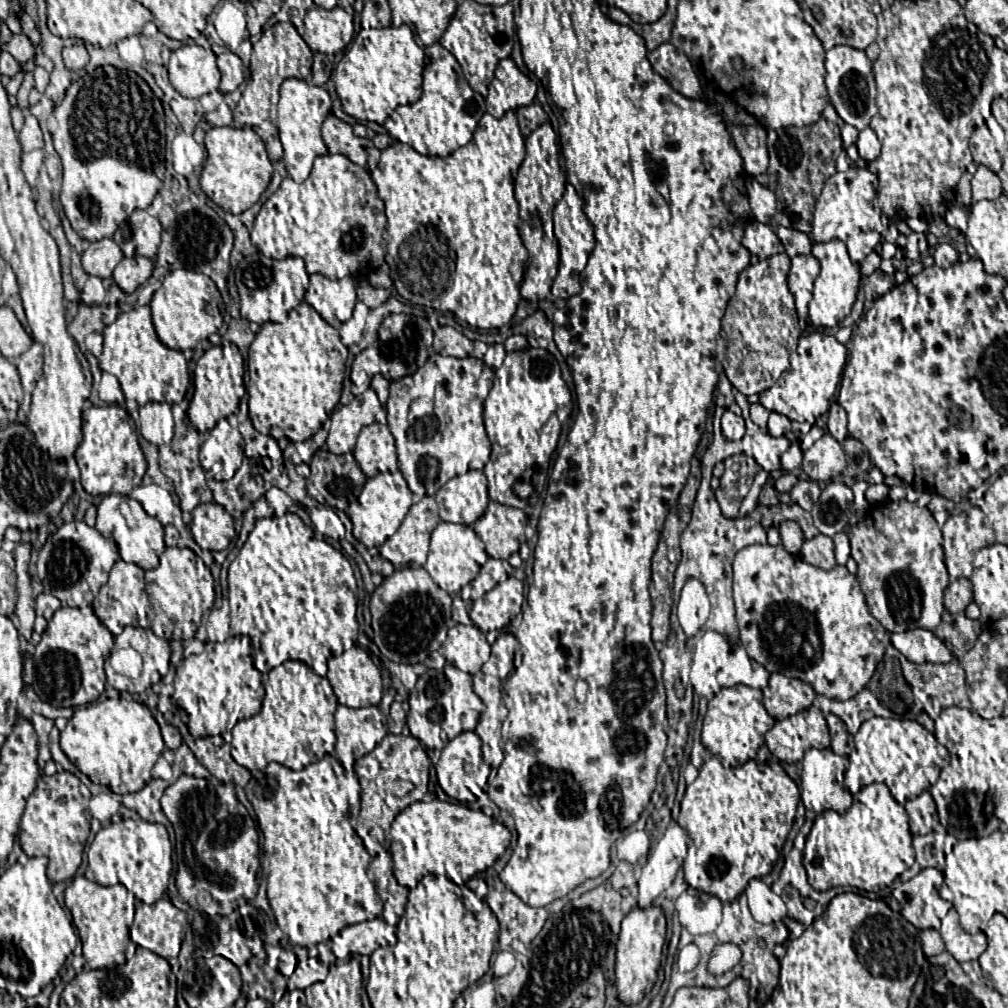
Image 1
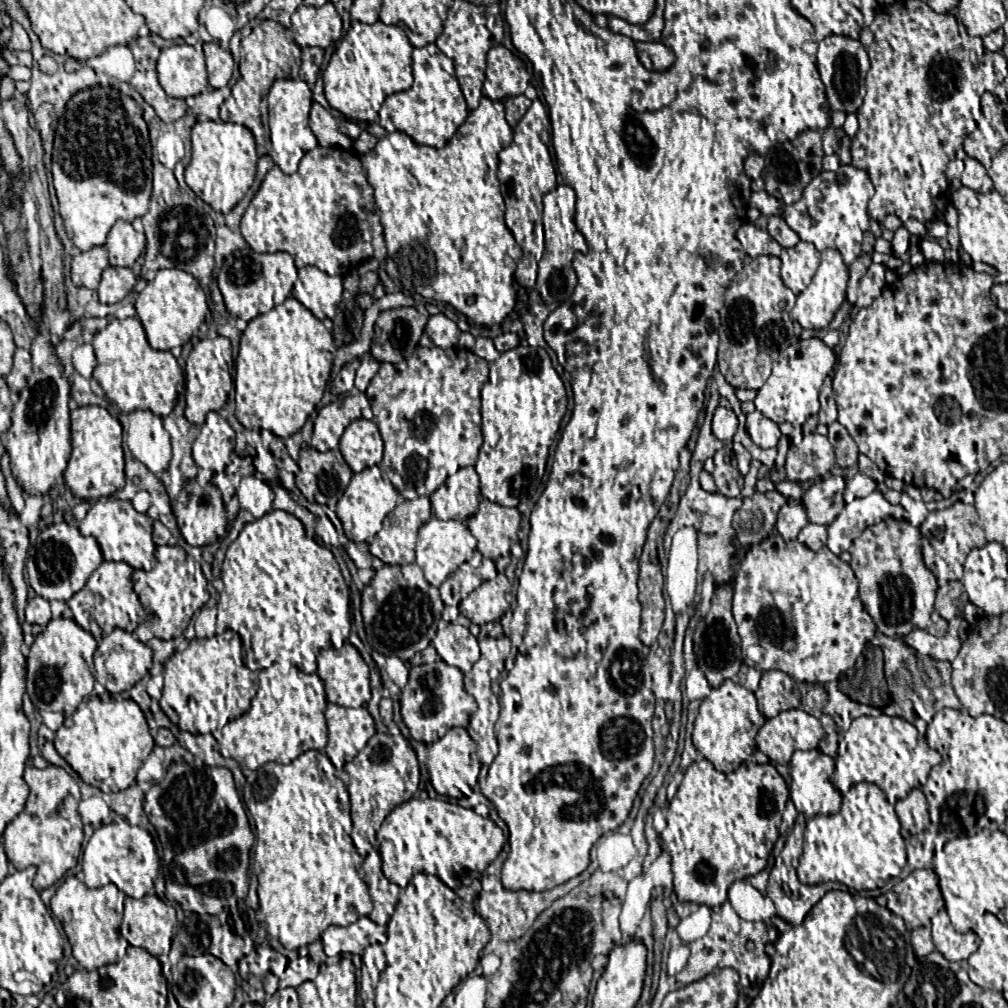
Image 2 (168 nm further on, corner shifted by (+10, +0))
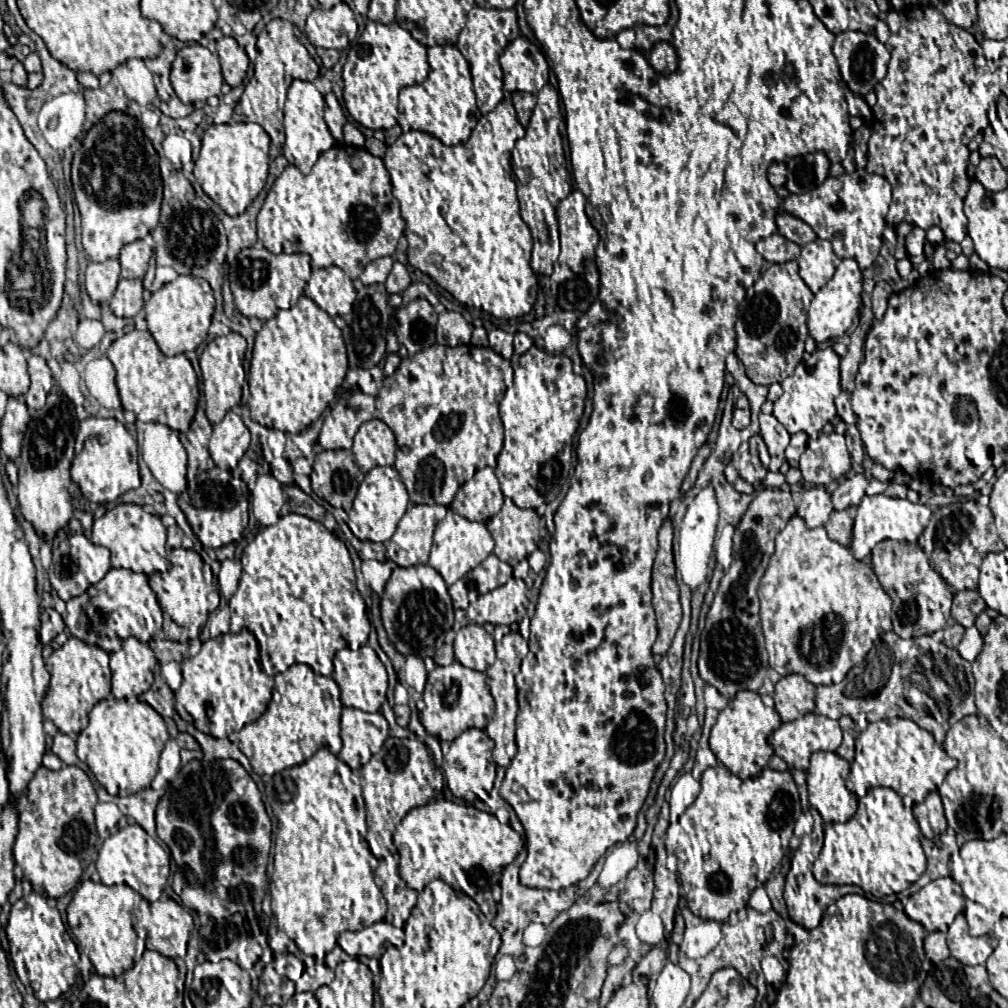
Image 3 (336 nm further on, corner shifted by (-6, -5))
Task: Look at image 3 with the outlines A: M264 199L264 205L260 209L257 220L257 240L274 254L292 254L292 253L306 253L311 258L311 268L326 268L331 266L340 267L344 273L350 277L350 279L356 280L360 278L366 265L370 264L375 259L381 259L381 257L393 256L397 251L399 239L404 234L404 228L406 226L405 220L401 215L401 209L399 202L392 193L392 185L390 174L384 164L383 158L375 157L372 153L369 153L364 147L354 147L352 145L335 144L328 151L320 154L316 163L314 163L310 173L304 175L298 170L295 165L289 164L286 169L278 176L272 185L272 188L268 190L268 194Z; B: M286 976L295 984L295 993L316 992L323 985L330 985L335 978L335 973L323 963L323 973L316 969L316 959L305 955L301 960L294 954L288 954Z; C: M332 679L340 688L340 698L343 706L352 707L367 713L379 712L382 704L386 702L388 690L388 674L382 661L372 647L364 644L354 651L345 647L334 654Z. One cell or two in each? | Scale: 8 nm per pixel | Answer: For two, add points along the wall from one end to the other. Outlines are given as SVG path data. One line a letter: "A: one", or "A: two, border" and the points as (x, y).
A: one
B: one
C: one

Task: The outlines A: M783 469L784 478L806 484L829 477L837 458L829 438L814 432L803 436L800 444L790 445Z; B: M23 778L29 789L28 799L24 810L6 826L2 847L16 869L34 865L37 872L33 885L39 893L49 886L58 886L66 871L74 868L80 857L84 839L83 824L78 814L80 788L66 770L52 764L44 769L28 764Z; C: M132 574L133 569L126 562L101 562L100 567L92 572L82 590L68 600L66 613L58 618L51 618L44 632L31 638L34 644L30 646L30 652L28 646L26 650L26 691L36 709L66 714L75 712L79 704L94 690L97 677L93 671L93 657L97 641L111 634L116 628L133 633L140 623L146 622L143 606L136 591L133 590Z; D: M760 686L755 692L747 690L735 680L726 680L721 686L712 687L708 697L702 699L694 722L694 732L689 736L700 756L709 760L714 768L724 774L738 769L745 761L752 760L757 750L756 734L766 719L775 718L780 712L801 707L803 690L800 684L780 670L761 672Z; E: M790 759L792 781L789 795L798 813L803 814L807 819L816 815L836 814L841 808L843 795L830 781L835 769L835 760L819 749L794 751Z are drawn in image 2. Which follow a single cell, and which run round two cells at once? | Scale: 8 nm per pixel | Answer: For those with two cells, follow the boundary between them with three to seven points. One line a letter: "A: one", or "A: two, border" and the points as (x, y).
A: one
B: one
C: two, border (65, 615), (69, 615), (97, 640)
D: two, border (753, 692), (757, 709), (766, 718)
E: one

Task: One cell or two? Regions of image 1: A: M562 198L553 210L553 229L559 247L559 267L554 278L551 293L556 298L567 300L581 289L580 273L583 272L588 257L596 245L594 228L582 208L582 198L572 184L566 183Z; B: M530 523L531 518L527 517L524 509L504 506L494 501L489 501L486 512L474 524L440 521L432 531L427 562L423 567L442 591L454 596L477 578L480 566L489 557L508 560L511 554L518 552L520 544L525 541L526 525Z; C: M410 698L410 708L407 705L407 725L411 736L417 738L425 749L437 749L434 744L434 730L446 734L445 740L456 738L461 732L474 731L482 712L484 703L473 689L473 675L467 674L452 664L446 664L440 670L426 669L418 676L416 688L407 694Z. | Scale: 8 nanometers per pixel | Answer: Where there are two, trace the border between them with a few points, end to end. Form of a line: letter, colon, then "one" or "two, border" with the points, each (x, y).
A: one
B: two, border (471, 525), (473, 531), (482, 540), (485, 552), (489, 556)
C: one

